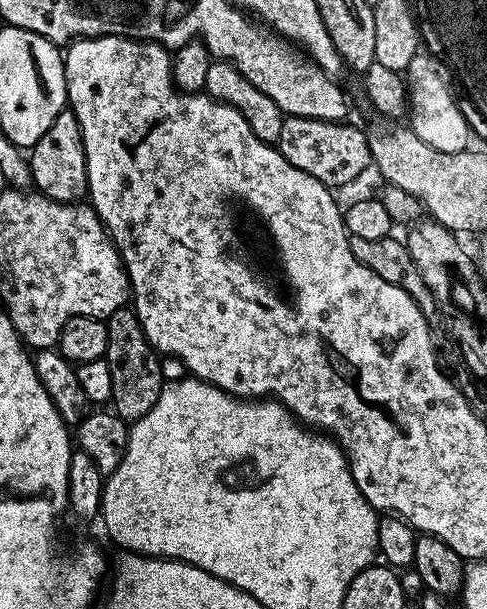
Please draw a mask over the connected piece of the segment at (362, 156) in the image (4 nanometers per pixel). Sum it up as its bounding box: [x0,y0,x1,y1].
[278,115,372,189]

